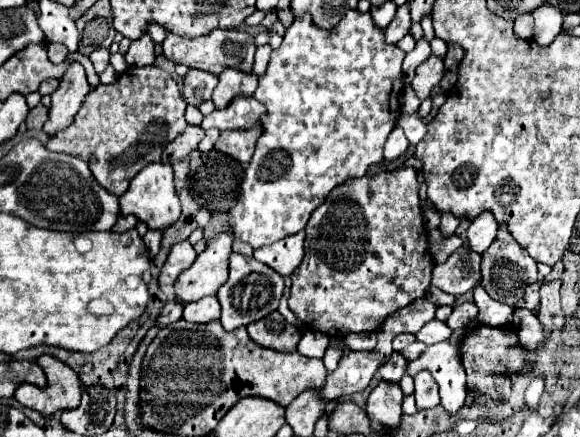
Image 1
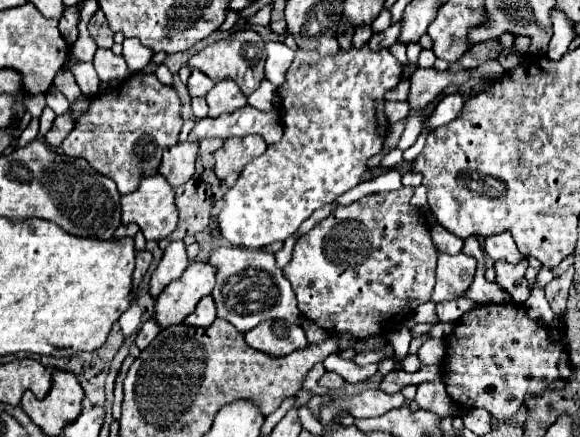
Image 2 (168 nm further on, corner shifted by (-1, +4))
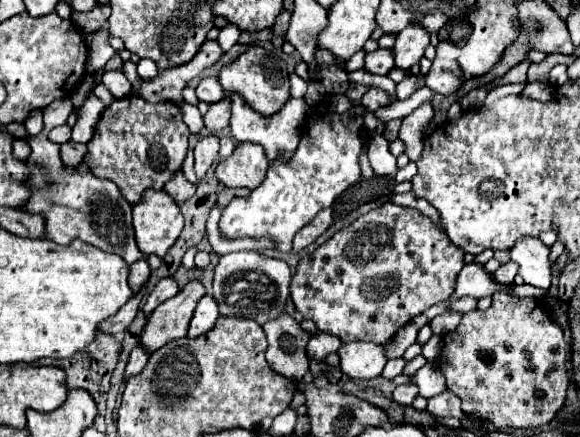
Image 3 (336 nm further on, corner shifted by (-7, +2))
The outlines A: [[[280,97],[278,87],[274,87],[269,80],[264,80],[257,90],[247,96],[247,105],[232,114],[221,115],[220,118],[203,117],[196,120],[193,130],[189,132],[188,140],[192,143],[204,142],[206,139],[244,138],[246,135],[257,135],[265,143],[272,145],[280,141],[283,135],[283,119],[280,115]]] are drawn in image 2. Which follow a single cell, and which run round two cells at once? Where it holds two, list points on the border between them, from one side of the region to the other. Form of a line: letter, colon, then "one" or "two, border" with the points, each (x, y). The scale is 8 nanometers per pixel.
A: two, border (247, 105), (266, 112), (271, 110), (278, 111)

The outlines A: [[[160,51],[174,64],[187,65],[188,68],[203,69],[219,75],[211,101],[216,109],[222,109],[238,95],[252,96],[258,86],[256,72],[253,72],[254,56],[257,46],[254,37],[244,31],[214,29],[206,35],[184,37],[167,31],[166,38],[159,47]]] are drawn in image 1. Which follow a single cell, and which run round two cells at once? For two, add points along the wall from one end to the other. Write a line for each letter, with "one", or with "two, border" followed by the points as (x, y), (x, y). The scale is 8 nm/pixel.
A: two, border (252, 72), (233, 66), (226, 66), (219, 74)

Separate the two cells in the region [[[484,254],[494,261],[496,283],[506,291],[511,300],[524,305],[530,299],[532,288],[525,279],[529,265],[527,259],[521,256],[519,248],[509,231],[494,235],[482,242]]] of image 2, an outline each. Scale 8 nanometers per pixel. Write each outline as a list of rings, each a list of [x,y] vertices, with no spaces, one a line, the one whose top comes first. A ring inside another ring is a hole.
[[[503,231],[500,235],[485,238],[484,242],[482,242],[482,248],[484,254],[493,261],[504,260],[518,266],[519,263],[525,260],[509,231]]]
[[[527,259],[523,260],[518,266],[504,260],[494,261],[494,271],[496,272],[496,283],[506,291],[511,300],[519,305],[524,305],[530,299],[532,288],[525,279],[525,272],[529,265]]]

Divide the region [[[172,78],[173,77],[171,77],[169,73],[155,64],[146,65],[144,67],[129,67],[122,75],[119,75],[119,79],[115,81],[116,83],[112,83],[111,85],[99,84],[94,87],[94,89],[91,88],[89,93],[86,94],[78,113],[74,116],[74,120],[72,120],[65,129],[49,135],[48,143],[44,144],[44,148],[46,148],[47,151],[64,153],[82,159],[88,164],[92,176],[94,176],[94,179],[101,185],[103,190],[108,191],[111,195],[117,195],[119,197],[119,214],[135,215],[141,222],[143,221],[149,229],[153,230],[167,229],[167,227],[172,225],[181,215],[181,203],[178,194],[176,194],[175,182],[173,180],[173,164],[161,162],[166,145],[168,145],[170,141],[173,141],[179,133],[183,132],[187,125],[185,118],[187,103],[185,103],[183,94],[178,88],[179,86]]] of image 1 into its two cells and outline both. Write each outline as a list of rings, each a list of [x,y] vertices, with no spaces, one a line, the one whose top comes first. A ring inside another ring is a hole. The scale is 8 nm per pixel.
[[[155,64],[129,67],[119,75],[116,83],[99,84],[94,89],[91,88],[74,120],[65,129],[49,135],[48,143],[44,144],[44,148],[47,151],[79,157],[88,164],[92,176],[103,190],[120,198],[128,190],[132,178],[144,168],[145,164],[161,162],[166,145],[183,132],[187,125],[185,118],[187,103],[172,78],[169,73]]]
[[[153,162],[144,168],[130,181],[128,190],[119,198],[119,214],[135,215],[149,229],[165,230],[181,215],[181,203],[176,194],[173,180],[173,164]]]

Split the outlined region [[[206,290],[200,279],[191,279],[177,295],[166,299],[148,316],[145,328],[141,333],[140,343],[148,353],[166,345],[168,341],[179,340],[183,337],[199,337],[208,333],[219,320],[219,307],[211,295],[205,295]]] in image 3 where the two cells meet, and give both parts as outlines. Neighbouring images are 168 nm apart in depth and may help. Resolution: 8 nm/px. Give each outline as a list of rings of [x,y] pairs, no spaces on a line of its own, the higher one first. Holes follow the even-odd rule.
[[[195,278],[191,279],[177,295],[160,303],[153,310],[153,313],[148,316],[145,328],[143,328],[141,333],[140,343],[143,345],[143,348],[147,349],[148,353],[157,352],[157,349],[166,345],[168,341],[179,340],[179,338],[185,337],[190,327],[196,305],[199,304],[205,293],[206,290],[203,283],[201,283],[200,279]]]
[[[205,295],[196,305],[186,337],[194,338],[208,333],[219,320],[219,307],[211,295]]]

